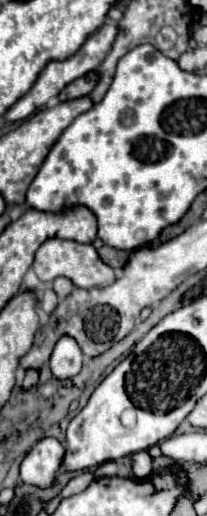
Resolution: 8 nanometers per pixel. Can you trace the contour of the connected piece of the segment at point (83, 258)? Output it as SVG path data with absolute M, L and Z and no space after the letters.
M47 239L35 253L35 261L33 261L33 269L37 273L37 277L41 281L53 281L55 277L67 277L73 281L75 287L83 287L83 289L91 289L91 287L107 287L115 281L115 271L105 265L95 247L93 245L85 245L85 243L77 243L77 241L67 241L67 239Z

